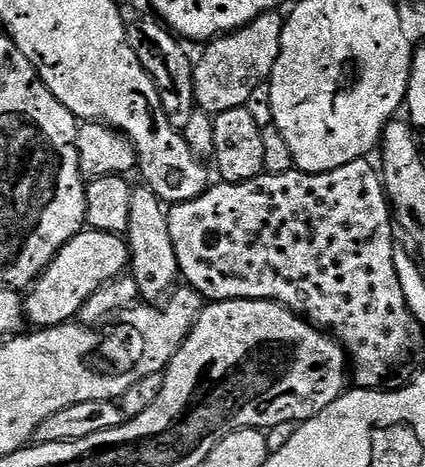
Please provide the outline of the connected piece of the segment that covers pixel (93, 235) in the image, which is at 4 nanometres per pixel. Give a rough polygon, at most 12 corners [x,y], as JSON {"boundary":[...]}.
{"boundary":[[81,231],[24,297],[27,324],[69,324],[129,268],[128,243]]}

